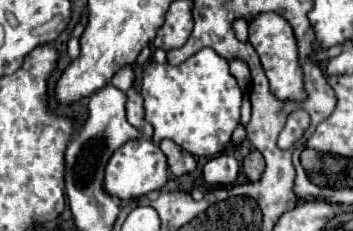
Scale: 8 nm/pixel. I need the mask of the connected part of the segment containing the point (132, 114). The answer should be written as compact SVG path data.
M132 87L126 91L128 101L126 101L126 113L128 113L128 123L134 125L142 137L150 137L150 123L144 119L144 99L142 95Z

